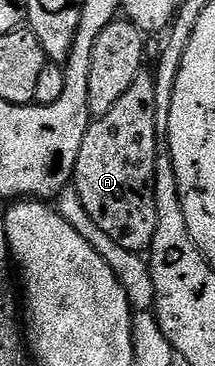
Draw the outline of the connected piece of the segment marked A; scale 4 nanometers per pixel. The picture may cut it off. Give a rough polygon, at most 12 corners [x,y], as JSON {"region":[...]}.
{"region":[[152,73],[93,118],[72,189],[135,254],[155,236]]}

